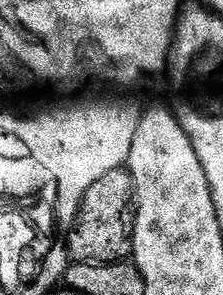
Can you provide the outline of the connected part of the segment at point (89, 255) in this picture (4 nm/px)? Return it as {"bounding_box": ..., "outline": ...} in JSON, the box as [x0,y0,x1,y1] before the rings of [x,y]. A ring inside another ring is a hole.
{"bounding_box":[68,171,136,264],"outline":[[[127,171],[111,172],[106,174],[106,178],[98,178],[98,182],[90,186],[84,199],[80,201],[80,215],[76,217],[76,221],[72,223],[72,230],[68,233],[71,259],[82,264],[114,264],[127,257],[130,252],[132,227],[136,221],[135,198],[132,178]]]}

